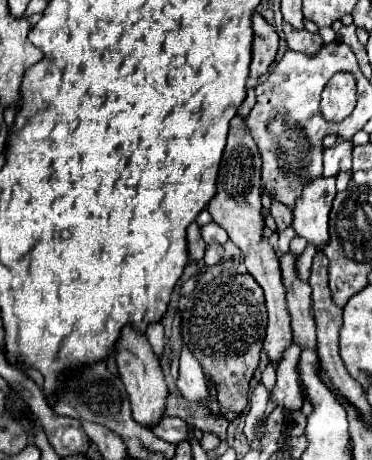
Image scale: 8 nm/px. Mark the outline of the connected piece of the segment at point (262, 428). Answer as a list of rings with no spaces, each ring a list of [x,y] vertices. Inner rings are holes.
[[[261,383],[258,384],[252,392],[252,406],[250,406],[250,412],[246,416],[246,422],[244,422],[244,436],[248,440],[248,444],[252,444],[254,440],[262,440],[266,438],[266,422],[268,422],[268,414],[266,414],[267,401],[269,393]],[[258,396],[258,400],[256,400]]]

